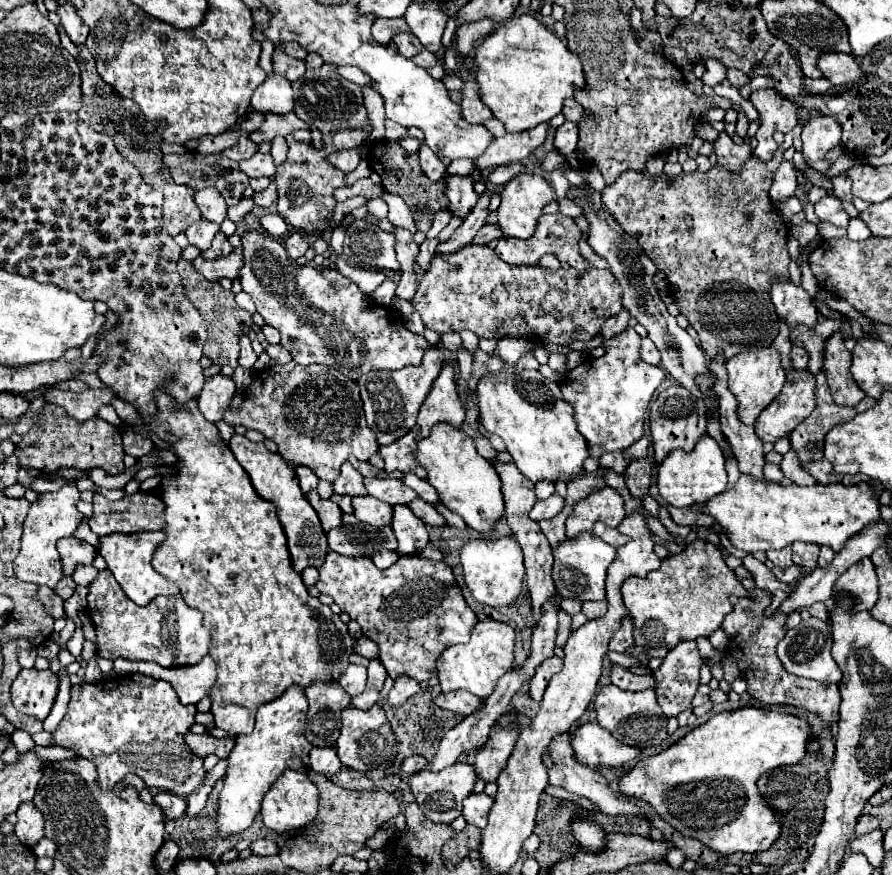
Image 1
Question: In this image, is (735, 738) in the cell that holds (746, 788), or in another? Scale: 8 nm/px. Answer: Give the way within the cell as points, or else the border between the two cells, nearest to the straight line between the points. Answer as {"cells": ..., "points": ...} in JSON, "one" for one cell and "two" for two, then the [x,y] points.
{"cells":"one","points":[[744,762]]}

